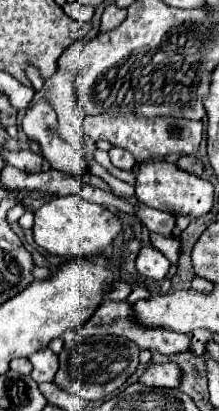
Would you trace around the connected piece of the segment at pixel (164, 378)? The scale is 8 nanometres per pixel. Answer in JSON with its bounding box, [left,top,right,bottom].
[139,363,179,387]

